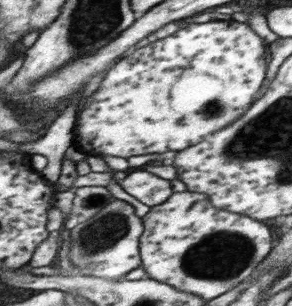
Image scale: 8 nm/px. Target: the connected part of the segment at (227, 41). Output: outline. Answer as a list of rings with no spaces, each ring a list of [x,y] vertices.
[[[195,21],[187,24],[173,35],[153,41],[120,59],[117,67],[113,67],[113,71],[99,81],[95,93],[85,99],[83,109],[77,113],[73,129],[75,149],[85,151],[85,155],[111,155],[127,159],[133,155],[181,151],[195,145],[201,137],[233,123],[249,109],[253,99],[256,100],[261,94],[265,67],[265,45],[245,23]]]

